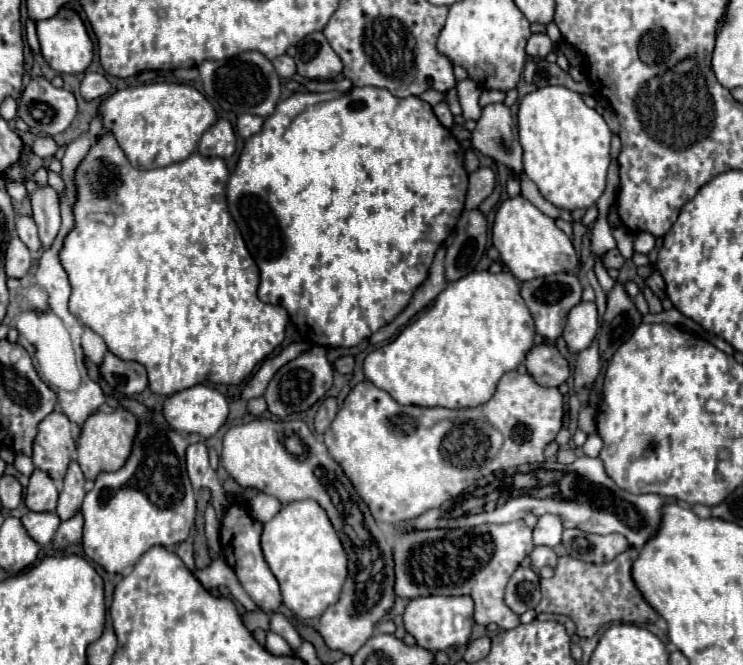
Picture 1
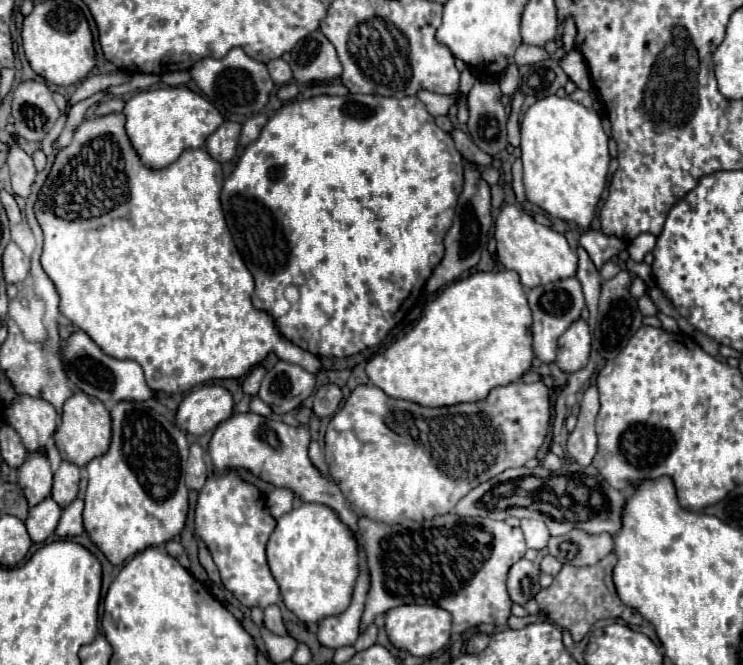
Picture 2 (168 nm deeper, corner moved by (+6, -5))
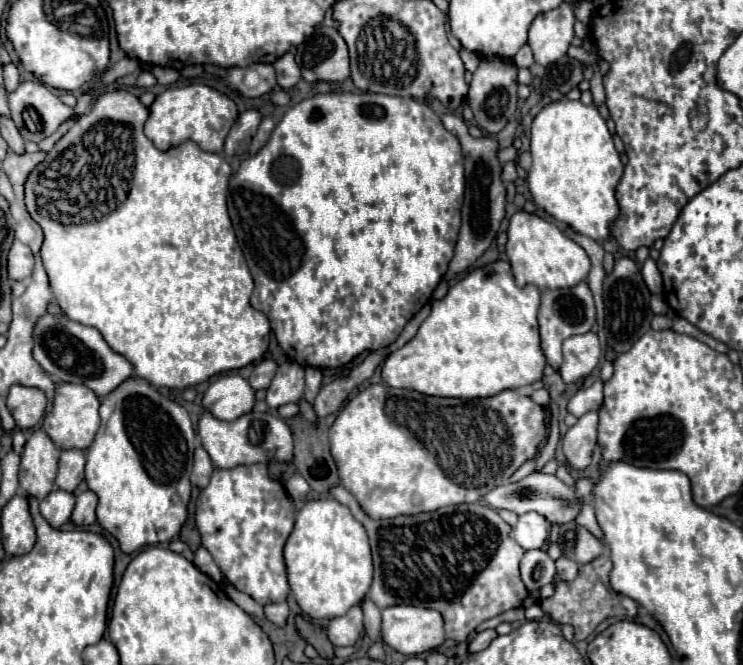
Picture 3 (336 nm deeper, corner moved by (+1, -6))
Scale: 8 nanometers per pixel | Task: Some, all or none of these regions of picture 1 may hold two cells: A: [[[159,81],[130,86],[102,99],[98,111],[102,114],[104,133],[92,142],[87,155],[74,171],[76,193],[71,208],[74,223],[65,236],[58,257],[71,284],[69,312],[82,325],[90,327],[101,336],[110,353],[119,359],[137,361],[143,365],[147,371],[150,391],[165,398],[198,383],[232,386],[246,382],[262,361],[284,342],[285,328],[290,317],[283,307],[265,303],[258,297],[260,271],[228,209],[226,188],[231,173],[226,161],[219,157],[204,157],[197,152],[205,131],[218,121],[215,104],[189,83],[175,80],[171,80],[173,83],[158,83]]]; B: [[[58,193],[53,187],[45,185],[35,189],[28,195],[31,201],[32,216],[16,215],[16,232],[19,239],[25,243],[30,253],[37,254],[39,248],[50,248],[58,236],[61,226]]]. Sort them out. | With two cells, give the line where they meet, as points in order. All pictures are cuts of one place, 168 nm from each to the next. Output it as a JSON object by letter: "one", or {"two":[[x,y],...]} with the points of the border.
{"A":{"two":[[104,131],[108,130],[115,137],[128,160],[138,168],[166,166],[196,151]]},"B":{"two":[[32,216],[37,231],[42,245]]}}

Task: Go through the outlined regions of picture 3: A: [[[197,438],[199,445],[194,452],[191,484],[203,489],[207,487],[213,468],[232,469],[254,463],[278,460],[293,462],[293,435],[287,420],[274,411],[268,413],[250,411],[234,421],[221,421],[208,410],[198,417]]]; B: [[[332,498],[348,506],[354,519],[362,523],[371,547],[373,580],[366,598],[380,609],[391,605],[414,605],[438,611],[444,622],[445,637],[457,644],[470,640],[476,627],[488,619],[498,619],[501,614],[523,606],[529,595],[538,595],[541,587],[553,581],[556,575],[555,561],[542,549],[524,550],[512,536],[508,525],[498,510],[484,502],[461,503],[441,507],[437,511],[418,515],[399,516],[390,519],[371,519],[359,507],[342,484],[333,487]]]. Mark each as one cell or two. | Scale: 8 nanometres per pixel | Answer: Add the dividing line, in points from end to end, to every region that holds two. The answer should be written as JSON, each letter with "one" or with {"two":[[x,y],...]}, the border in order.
{"A":{"two":[[199,443],[207,452],[214,466]]},"B":{"two":[[525,550],[519,561],[518,569],[521,581],[530,594]]}}

